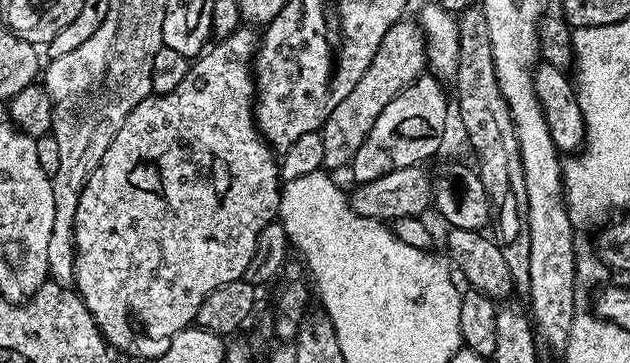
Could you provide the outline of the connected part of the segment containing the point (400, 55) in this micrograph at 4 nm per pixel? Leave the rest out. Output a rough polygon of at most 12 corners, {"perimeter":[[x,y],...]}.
{"perimeter":[[392,26],[320,130],[324,166],[351,164],[380,111],[423,76],[426,36]]}

